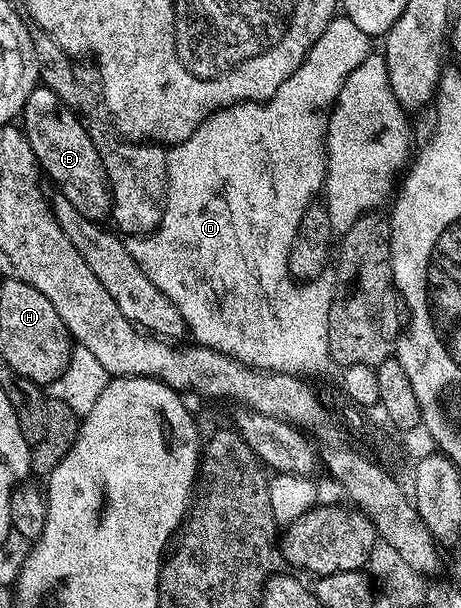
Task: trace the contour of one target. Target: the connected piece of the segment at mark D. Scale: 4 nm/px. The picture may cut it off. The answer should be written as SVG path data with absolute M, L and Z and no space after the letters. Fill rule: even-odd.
M336 16L336 17L335 17L335 18L334 18L334 19L333 19L333 20L332 20L332 21L331 21L331 22L330 22L330 23L329 23L329 24L328 24L328 28L324 28L324 32L320 32L320 40L316 40L316 44L312 44L312 48L311 48L311 49L310 49L310 50L309 50L309 51L308 51L308 53L307 53L307 54L306 54L306 55L305 55L305 56L304 56L304 60L303 60L303 61L302 61L302 63L301 63L301 64L300 64L300 68L296 68L296 72L292 72L292 76L288 76L288 80L284 80L284 84L280 84L280 88L279 88L279 89L278 89L278 91L277 91L277 92L276 92L276 96L272 96L272 97L271 97L271 98L270 98L270 99L268 99L268 101L267 101L267 102L263 102L263 103L262 103L262 106L263 106L263 107L264 107L264 109L265 109L265 110L270 110L270 122L266 122L266 118L262 118L262 122L258 122L258 118L254 118L254 114L250 114L250 122L238 122L238 126L234 126L234 122L230 122L230 118L234 118L234 114L230 114L230 106L226 106L226 107L225 107L225 108L223 108L223 110L224 110L224 111L225 111L225 112L226 112L226 114L224 114L224 113L222 113L222 111L221 111L221 110L218 110L218 111L217 111L217 112L215 112L215 113L214 113L214 114L211 114L211 117L212 117L212 118L213 118L213 120L214 120L214 122L210 122L210 121L208 121L208 120L204 120L204 124L200 124L200 128L196 128L196 132L192 132L192 136L188 136L188 140L184 140L184 141L183 141L183 142L178 142L178 143L176 143L176 145L175 145L175 146L171 146L171 147L169 147L169 149L167 149L167 150L166 150L166 203L165 203L165 204L164 204L164 208L163 208L163 209L162 209L162 219L161 219L161 220L160 220L160 224L159 224L159 225L158 225L158 229L157 229L157 230L152 230L152 231L150 231L150 233L148 233L148 234L140 234L140 235L137 235L137 236L130 236L130 237L127 237L127 238L126 238L126 239L125 239L125 244L126 244L126 246L127 246L127 250L128 250L128 252L130 252L130 253L131 253L131 256L132 256L132 259L134 259L134 260L136 260L136 264L138 264L138 265L139 265L139 266L140 266L140 268L141 268L141 269L142 269L142 270L143 270L143 272L144 272L144 275L146 275L146 276L148 276L148 280L150 280L150 281L151 281L151 282L152 282L152 284L154 284L154 285L155 285L155 286L156 286L156 288L158 288L158 289L159 289L159 290L160 290L160 292L162 292L162 293L163 293L163 294L164 294L164 296L168 296L168 298L169 298L169 300L171 300L171 302L172 302L172 304L174 304L174 305L175 305L175 306L176 306L176 308L178 308L178 309L179 309L179 310L180 310L180 314L181 314L181 316L182 316L182 317L183 317L183 319L184 319L184 321L186 321L186 329L187 329L187 331L188 331L188 334L189 334L189 337L190 337L190 338L192 338L192 337L194 337L194 339L193 339L193 341L194 341L194 342L195 342L195 343L197 343L197 345L199 345L199 346L209 346L209 347L210 347L210 349L212 349L212 350L217 350L217 351L218 351L218 353L219 353L219 354L228 354L228 355L230 355L230 357L231 357L231 358L237 358L237 359L238 359L238 361L239 361L239 362L244 362L244 363L246 363L246 365L247 365L247 366L253 366L253 367L254 367L254 369L256 369L256 370L268 370L268 371L271 371L271 372L273 372L273 373L297 373L297 372L303 372L303 371L302 371L302 370L322 370L322 369L324 369L324 368L325 368L325 366L327 366L327 367L329 367L329 366L330 366L330 365L331 365L331 361L330 361L330 353L329 353L329 352L328 352L328 308L329 308L329 307L330 307L330 305L331 305L331 304L332 304L332 300L333 300L333 299L334 299L334 288L333 288L333 285L331 285L331 283L330 283L330 282L329 282L329 281L328 281L328 282L327 282L327 283L326 283L326 280L314 280L314 281L311 281L311 282L310 282L310 283L309 283L309 284L304 284L304 285L302 285L302 284L295 284L295 283L294 283L294 282L293 282L293 281L292 281L292 279L291 279L291 277L290 277L290 274L289 274L289 272L288 272L288 271L287 271L287 266L288 266L288 264L289 264L289 252L290 252L290 249L291 249L291 248L292 248L292 240L293 240L293 239L294 239L294 237L295 237L295 236L296 236L296 228L300 228L300 220L301 220L301 219L302 219L302 217L303 217L303 216L304 216L304 212L305 212L305 211L306 211L306 209L308 209L308 207L309 207L309 206L311 206L311 205L312 205L312 203L313 203L313 202L314 202L314 201L315 201L315 198L316 198L316 196L315 196L315 195L314 195L314 193L313 193L313 192L312 192L312 189L313 189L313 188L314 188L314 185L315 185L315 184L318 184L318 185L320 185L320 186L322 186L322 185L323 185L323 183L324 183L324 197L325 197L325 196L326 196L326 199L324 199L324 205L325 205L325 208L326 208L326 211L327 211L327 212L328 212L328 216L329 216L329 217L330 217L330 223L331 223L331 224L332 224L332 228L333 228L333 229L334 229L334 231L336 231L336 232L345 232L345 230L347 230L347 229L348 229L348 228L352 228L352 224L353 224L353 223L354 223L354 222L353 222L353 221L352 221L352 220L348 220L348 202L346 202L346 196L358 196L358 198L360 198L360 192L354 192L354 148L360 148L360 124L364 124L364 114L366 114L366 112L370 112L370 118L372 118L372 124L370 124L370 122L368 122L368 142L370 142L370 138L372 138L372 136L374 136L374 128L378 128L378 130L376 130L376 132L384 132L384 138L386 138L386 136L390 136L390 134L386 134L386 132L390 132L390 130L386 130L386 128L390 128L390 126L386 126L386 124L388 124L388 118L386 118L386 116L388 116L388 114L386 114L386 112L400 112L400 113L398 113L398 114L396 114L396 116L408 116L408 114L407 114L407 111L405 111L405 110L403 110L403 109L402 109L402 105L401 105L401 104L399 104L399 103L398 103L398 101L397 101L397 100L396 100L396 96L395 96L395 95L394 95L394 93L393 93L393 92L392 92L392 84L388 84L388 64L387 64L387 63L386 63L386 56L385 56L385 53L382 53L382 52L378 52L378 54L370 54L370 42L372 42L372 38L371 38L371 35L368 35L368 34L366 34L366 33L364 33L364 31L363 31L363 30L362 30L362 29L360 29L360 27L359 27L359 26L358 26L358 25L357 25L357 24L352 24L352 20L351 20L351 19L350 19L350 18L348 18L348 17L345 17L345 16ZM382 94L393 94L393 95L392 95L392 102L397 102L397 104L396 104L396 108L392 108L392 110L386 110L386 108L382 108ZM327 109L329 109L329 110L331 110L331 111L332 111L332 112L331 112L331 123L330 123L330 124L328 124L328 130L327 130L327 134L328 134L328 137L329 137L329 151L328 151L328 170L327 170L327 172L326 172L326 173L324 173L324 172L322 172L322 171L321 171L321 168L322 168L322 127L324 127L324 125L325 125L325 124L326 124L326 123L325 123L325 118L326 118L326 114L325 114L325 113L326 113L326 110L327 110Z

